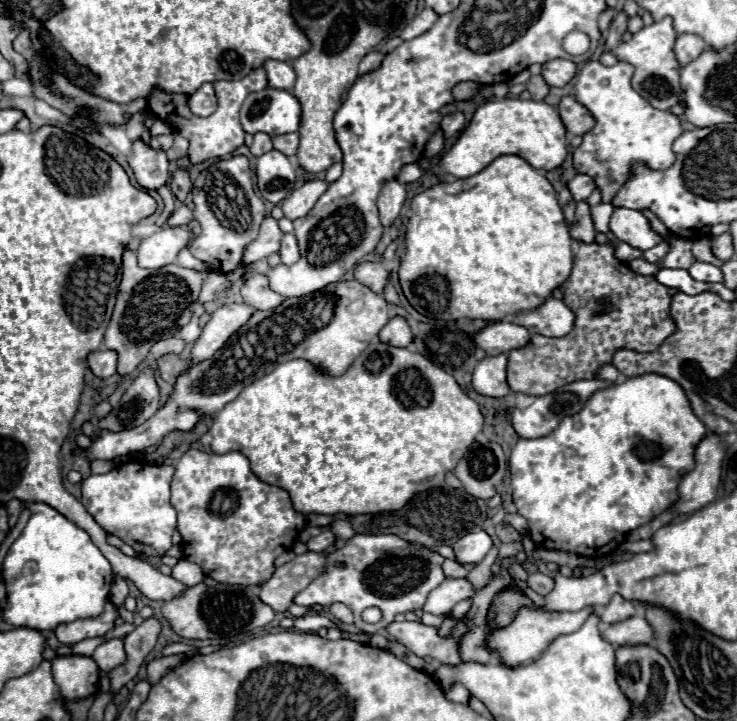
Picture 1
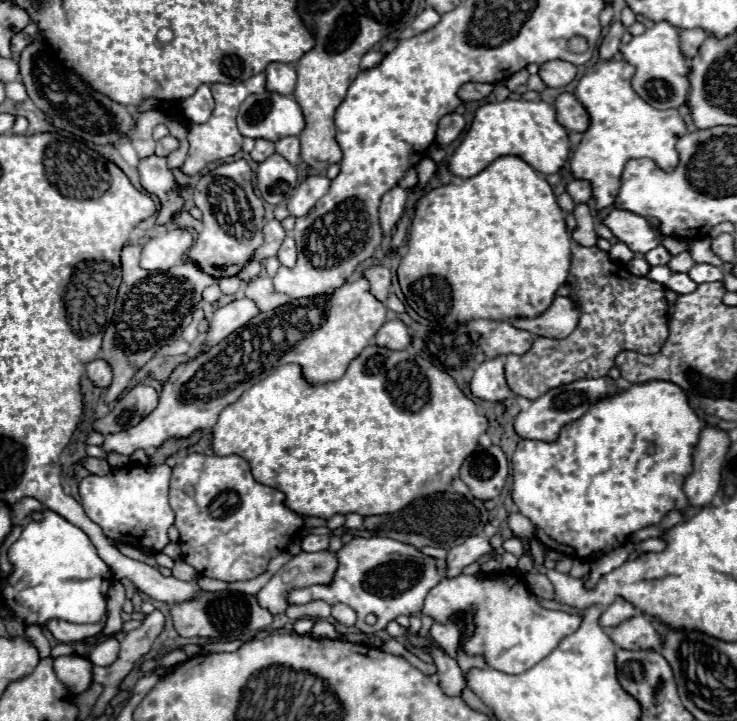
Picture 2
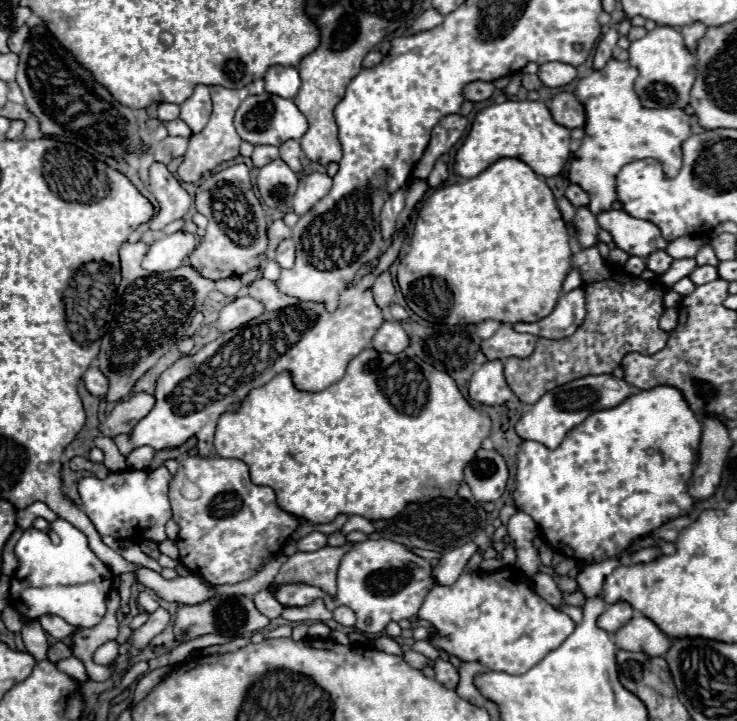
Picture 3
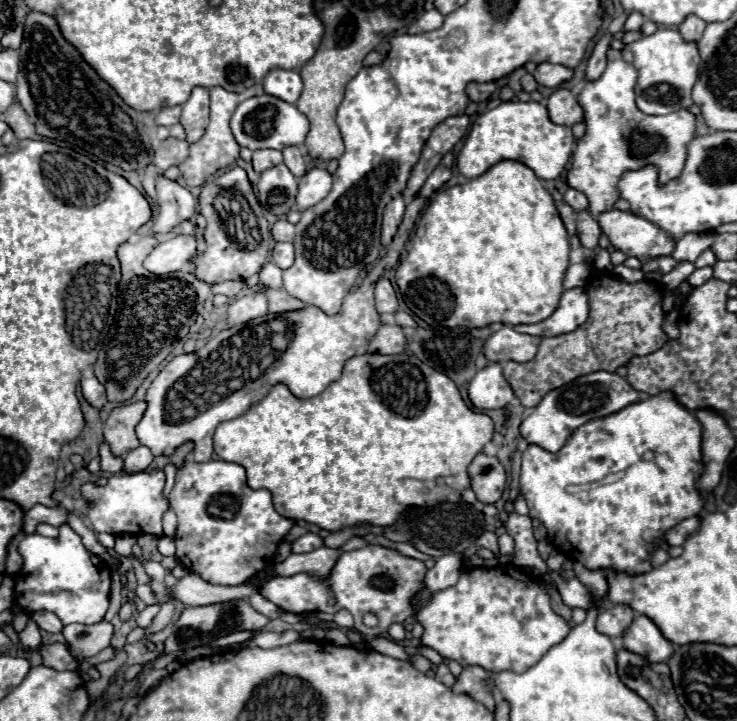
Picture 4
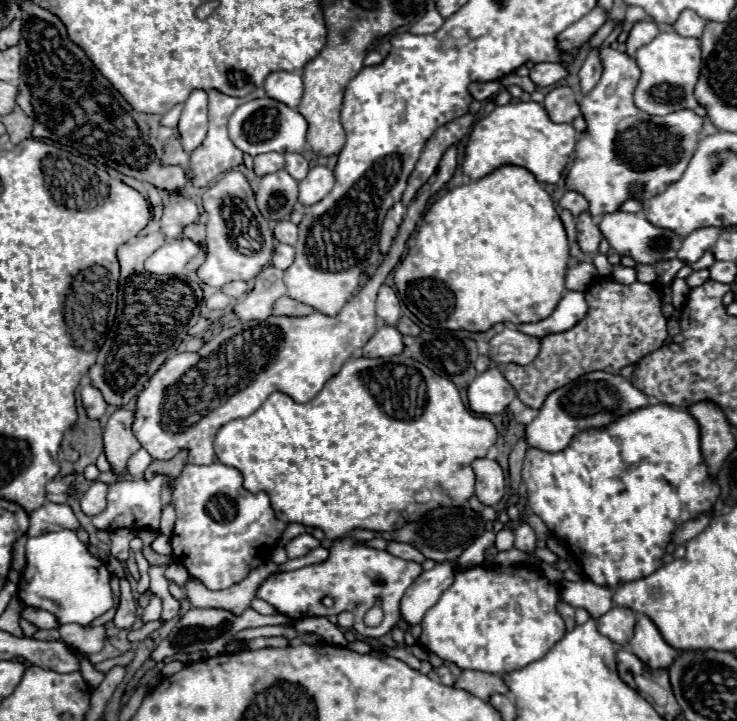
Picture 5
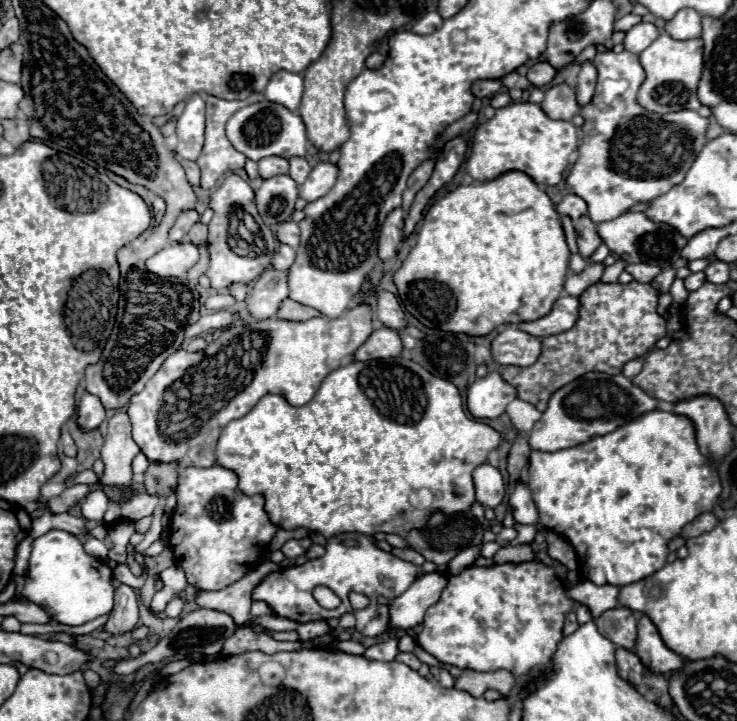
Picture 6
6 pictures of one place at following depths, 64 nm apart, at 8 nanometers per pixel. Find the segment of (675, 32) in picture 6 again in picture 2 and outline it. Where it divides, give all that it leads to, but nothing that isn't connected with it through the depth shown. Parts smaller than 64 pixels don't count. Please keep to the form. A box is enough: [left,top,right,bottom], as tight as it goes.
[680,28,706,58]

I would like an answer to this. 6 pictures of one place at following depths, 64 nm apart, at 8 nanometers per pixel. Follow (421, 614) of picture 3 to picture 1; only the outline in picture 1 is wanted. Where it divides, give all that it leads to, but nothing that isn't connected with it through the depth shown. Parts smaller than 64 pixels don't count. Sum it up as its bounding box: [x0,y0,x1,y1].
[424,578,592,668]

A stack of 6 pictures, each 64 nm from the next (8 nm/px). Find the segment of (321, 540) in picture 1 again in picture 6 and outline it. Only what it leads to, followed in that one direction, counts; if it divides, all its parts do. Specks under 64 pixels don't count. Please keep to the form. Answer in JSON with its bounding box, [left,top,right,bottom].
[282,538,312,558]

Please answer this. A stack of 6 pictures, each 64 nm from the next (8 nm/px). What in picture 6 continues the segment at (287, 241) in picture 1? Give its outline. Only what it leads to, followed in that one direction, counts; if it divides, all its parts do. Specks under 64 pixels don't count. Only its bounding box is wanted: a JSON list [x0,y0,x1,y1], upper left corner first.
[272,244,296,270]

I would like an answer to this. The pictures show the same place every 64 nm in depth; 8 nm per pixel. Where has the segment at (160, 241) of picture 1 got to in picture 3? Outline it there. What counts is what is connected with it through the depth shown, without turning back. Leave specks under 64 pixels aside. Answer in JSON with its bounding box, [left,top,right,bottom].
[142,232,198,274]

